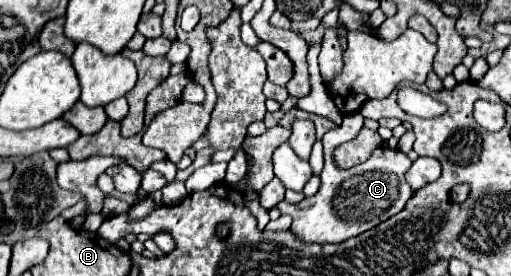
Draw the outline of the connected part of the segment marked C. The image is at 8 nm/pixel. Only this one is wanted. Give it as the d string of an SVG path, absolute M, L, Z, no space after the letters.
M359 112L349 114L349 118L343 118L341 126L329 130L323 136L325 166L321 170L319 192L311 198L303 198L299 204L289 204L285 200L279 204L281 214L289 214L293 218L291 230L303 242L337 244L361 232L367 232L369 228L375 228L377 224L395 216L413 196L413 190L405 182L405 172L411 168L411 160L399 148L391 150L387 146L379 146L367 162L349 170L337 170L337 166L333 166L333 150L339 144L347 142L347 128L353 128L355 120L363 120L363 116Z

